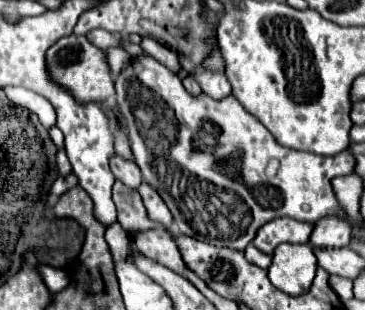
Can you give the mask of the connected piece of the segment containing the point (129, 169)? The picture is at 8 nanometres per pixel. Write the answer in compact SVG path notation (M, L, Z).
M114 155L110 159L110 169L112 169L114 179L122 181L126 187L130 187L130 189L140 187L142 175L140 175L140 167L134 161L126 161L126 159L120 159L118 155Z

